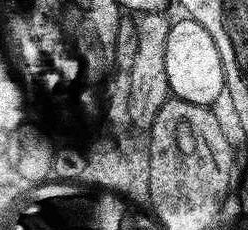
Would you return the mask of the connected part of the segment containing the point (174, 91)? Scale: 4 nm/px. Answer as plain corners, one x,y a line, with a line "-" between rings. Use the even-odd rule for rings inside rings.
190,19
182,20
172,20
169,39
165,43
165,75
169,75
171,97
194,105
214,106
216,104
214,101
219,96
222,98
225,93
221,55
217,51
217,43
213,43
213,35
209,35
209,31
201,27
201,23

